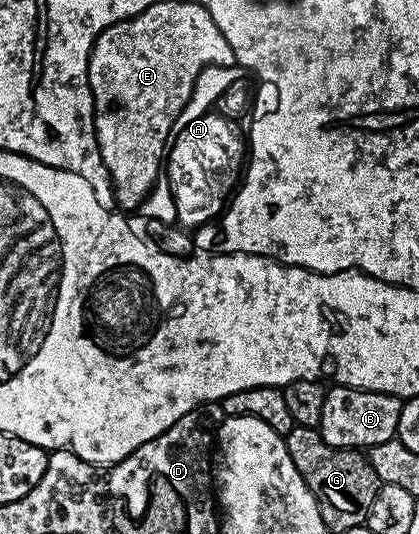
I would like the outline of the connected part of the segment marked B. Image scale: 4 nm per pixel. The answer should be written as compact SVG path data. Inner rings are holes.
M334 384L327 389L326 399L324 400L324 416L320 416L320 424L317 429L320 431L322 439L330 446L369 448L376 444L384 444L397 435L402 404L403 399L391 394L378 394L375 390L357 390L351 386Z

